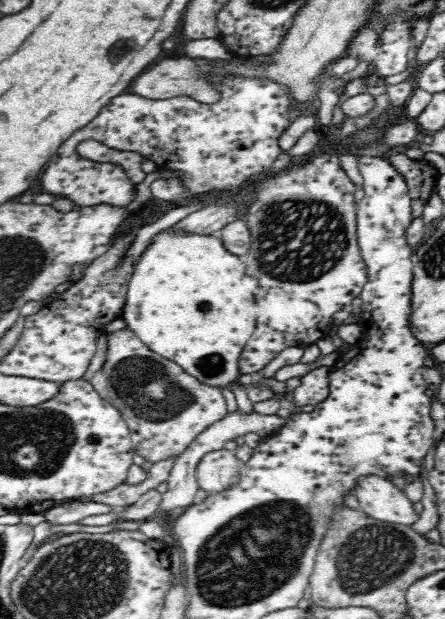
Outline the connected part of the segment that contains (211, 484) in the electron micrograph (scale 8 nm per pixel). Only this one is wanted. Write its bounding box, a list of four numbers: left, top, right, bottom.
[197,449,243,493]

